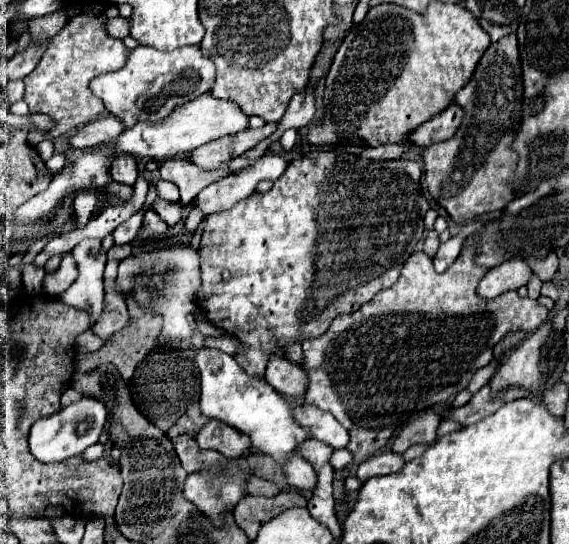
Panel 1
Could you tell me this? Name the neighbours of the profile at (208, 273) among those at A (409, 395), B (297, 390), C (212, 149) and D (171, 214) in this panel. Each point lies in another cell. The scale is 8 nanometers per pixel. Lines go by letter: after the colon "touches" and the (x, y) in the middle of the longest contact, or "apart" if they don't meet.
A: touches (362, 305)
B: touches (269, 360)
C: apart
D: apart

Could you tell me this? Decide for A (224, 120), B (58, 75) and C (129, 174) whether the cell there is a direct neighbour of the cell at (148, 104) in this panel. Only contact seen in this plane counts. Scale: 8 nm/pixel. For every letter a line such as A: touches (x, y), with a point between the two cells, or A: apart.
A: touches (166, 115)
B: touches (104, 73)
C: apart

